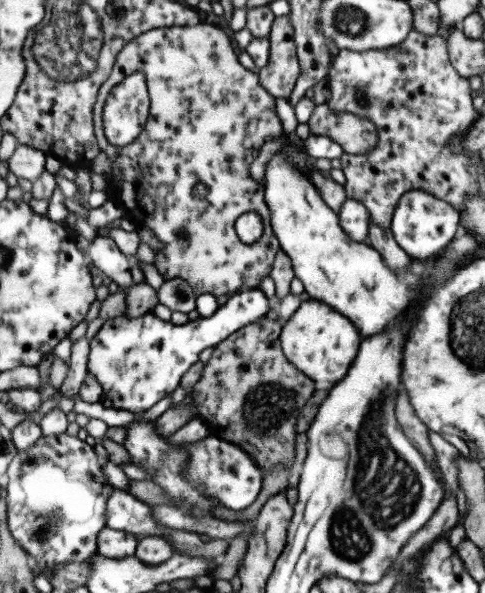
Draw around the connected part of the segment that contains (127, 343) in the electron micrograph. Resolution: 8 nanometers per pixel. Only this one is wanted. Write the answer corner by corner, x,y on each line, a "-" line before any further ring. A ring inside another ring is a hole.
258,287
234,293
226,303
219,305
211,316
199,316
183,325
171,323
161,311
143,314
138,318
131,318
131,320
126,315
105,320
101,329
89,342
88,373
94,374
94,378
102,385
103,394
106,395
106,399
112,402
112,407
142,414
180,386
184,373
195,363
200,362
199,355
203,350
210,348
210,346
215,347
244,325
250,325
262,318
272,306
270,298

